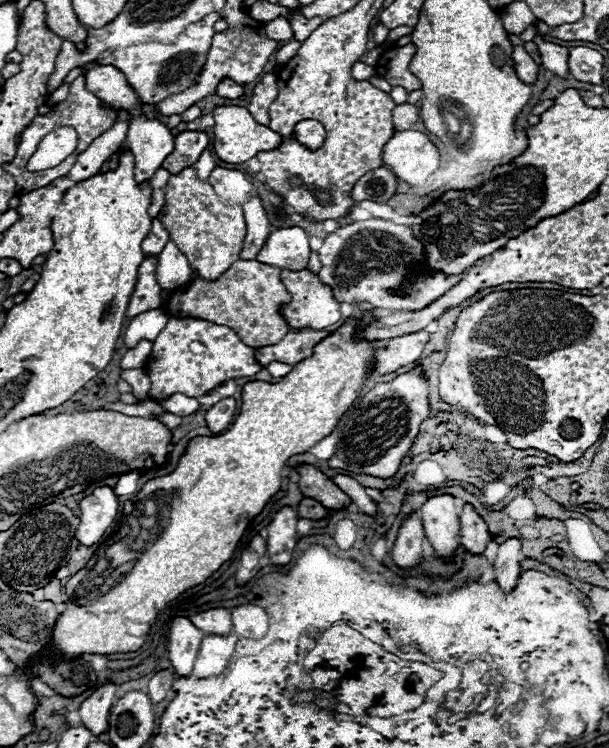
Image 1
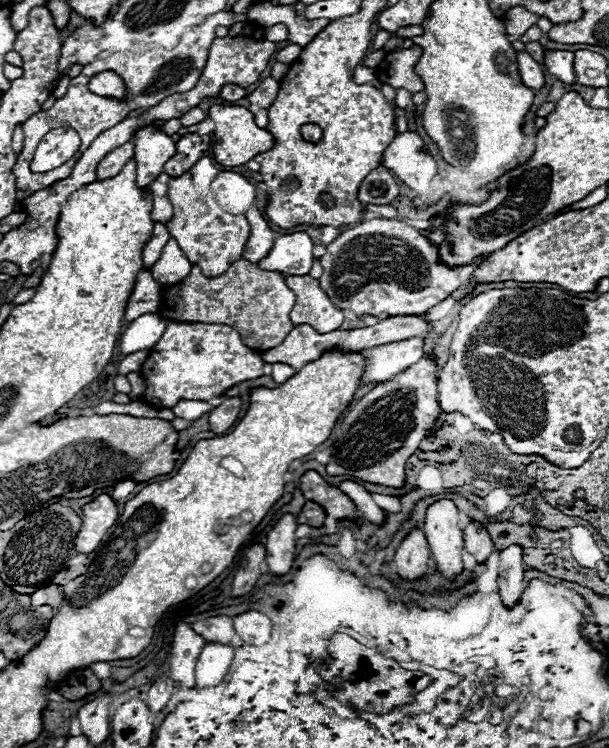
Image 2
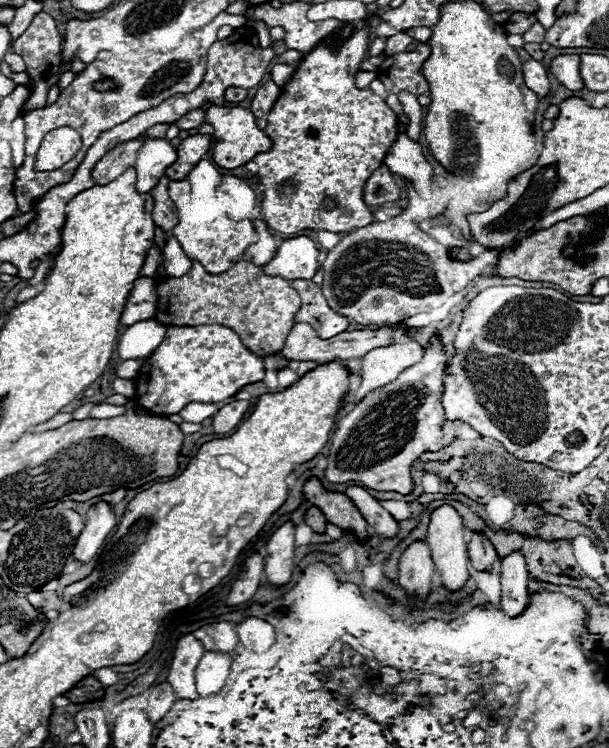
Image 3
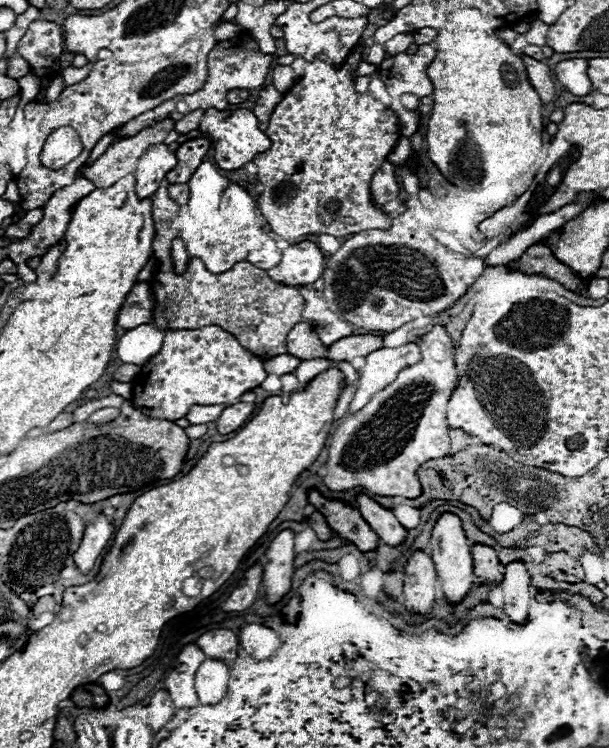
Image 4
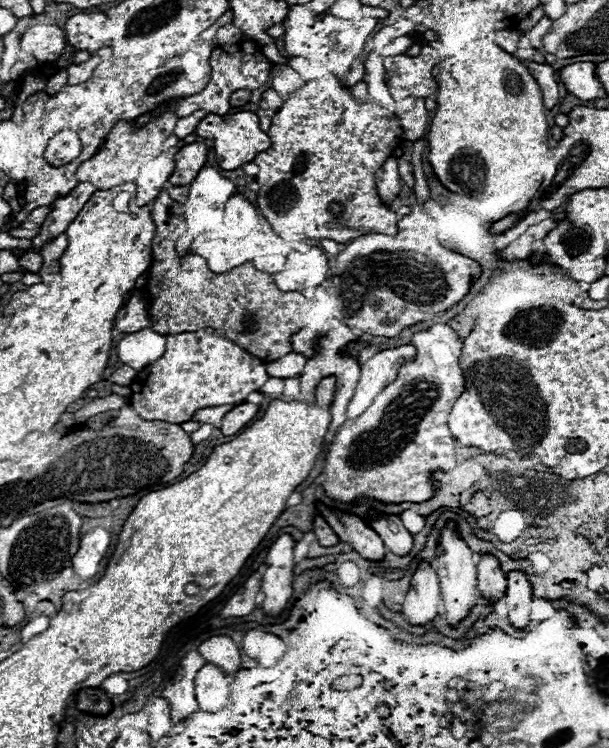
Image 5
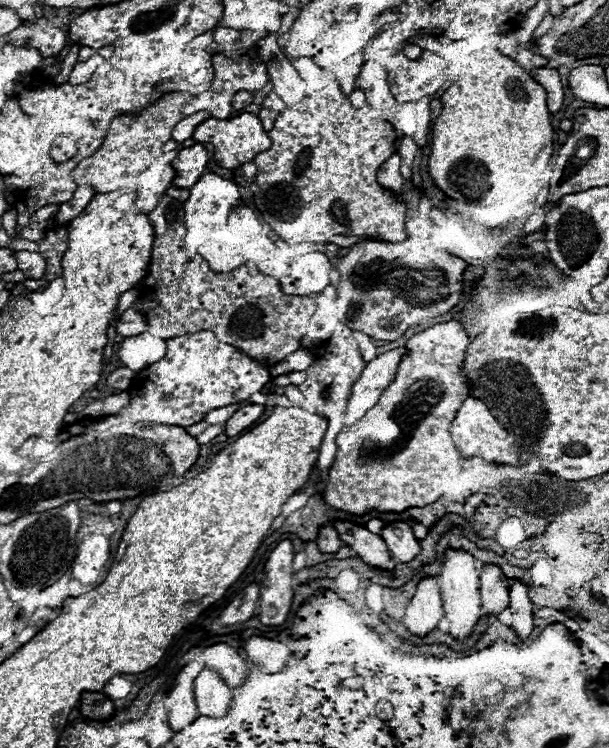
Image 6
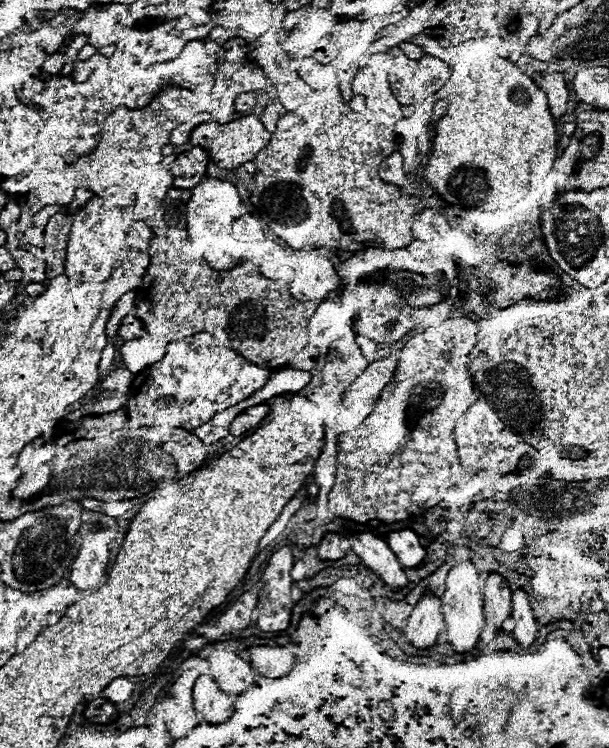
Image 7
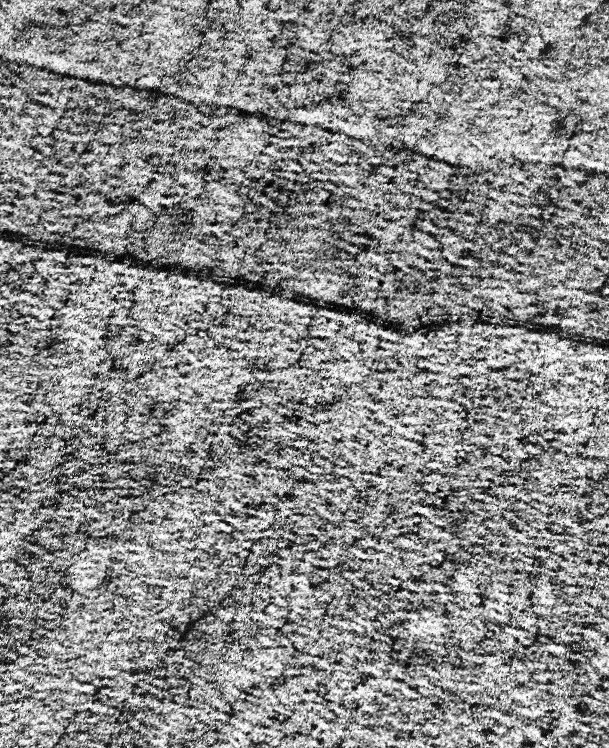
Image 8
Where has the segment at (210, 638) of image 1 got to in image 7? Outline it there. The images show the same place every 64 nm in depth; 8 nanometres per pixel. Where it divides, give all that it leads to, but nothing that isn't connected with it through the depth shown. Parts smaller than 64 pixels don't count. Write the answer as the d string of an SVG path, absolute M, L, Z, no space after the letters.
M208 674L198 676L198 680L194 682L192 700L196 712L208 722L222 722L232 714L234 696L220 690Z

